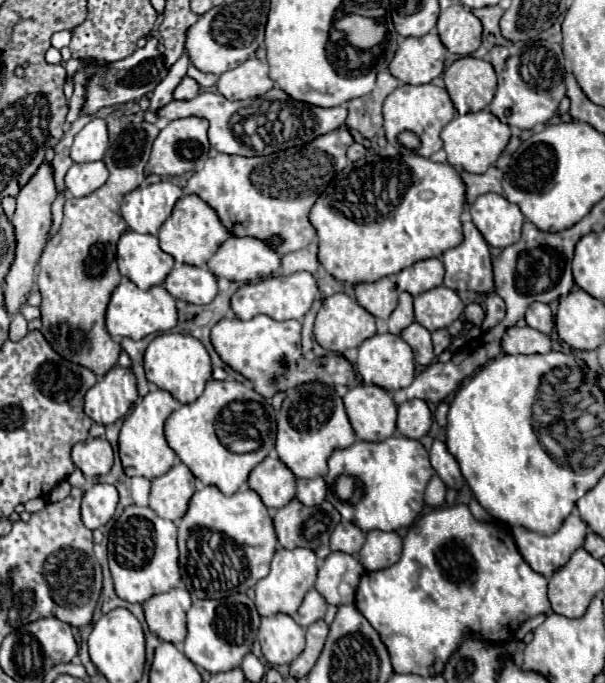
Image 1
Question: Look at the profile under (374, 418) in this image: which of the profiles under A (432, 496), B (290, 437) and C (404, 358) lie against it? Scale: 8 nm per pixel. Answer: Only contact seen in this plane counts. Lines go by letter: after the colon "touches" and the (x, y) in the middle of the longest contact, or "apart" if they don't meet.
A: apart
B: touches (348, 417)
C: touches (375, 385)

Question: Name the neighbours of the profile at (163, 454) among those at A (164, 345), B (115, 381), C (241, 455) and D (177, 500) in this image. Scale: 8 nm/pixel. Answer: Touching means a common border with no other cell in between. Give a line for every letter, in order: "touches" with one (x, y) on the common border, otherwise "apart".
A: touches (170, 393)
B: touches (131, 408)
C: touches (164, 434)
D: touches (164, 472)

